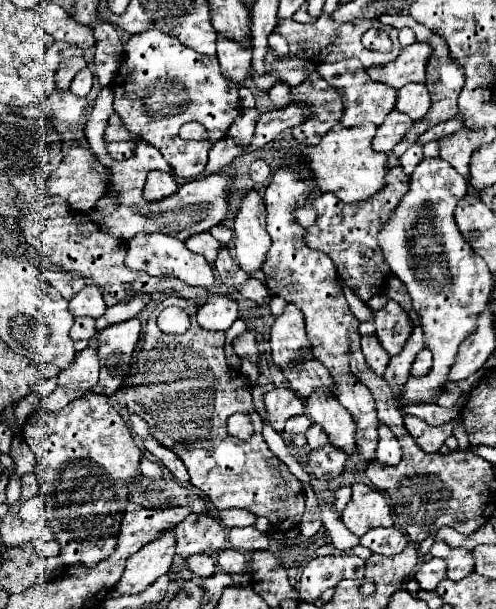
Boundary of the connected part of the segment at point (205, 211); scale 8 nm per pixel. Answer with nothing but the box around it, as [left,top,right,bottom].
[84,87,234,241]

